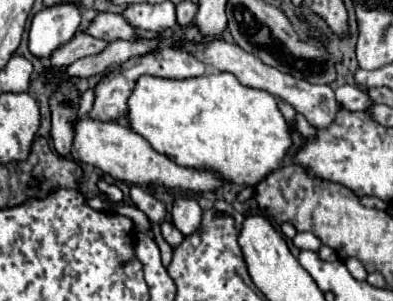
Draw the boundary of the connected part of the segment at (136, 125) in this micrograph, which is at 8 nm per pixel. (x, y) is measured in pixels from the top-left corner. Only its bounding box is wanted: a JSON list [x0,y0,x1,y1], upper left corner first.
[127,73,291,185]

